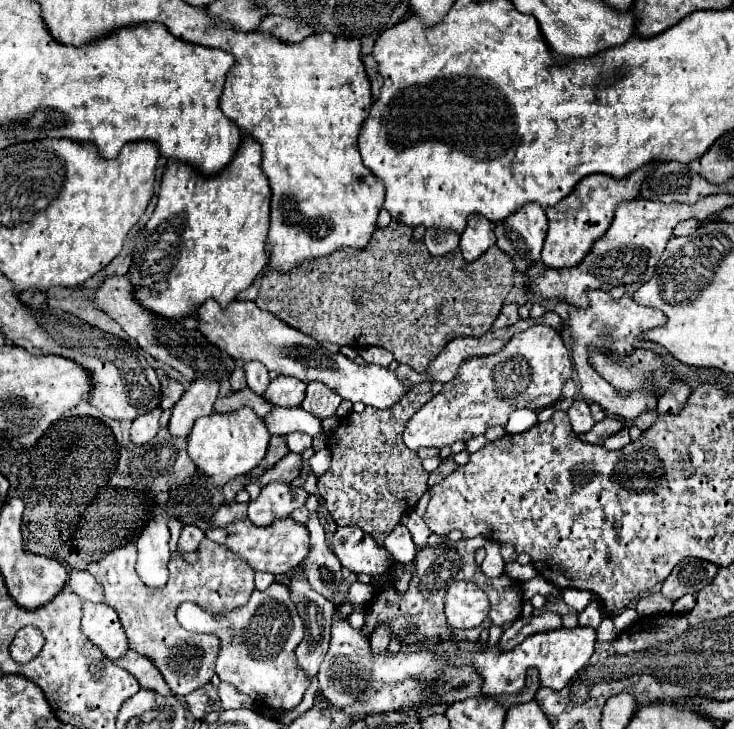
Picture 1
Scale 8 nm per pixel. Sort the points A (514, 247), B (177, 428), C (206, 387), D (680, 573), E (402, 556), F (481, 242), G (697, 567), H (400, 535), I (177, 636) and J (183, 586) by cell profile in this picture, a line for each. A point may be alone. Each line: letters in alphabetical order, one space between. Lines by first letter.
A
B C
D G
E H
F
I J

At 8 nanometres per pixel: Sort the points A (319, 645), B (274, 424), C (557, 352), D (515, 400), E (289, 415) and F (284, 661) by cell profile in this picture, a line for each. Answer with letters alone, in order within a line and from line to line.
A
B E
C D
F

